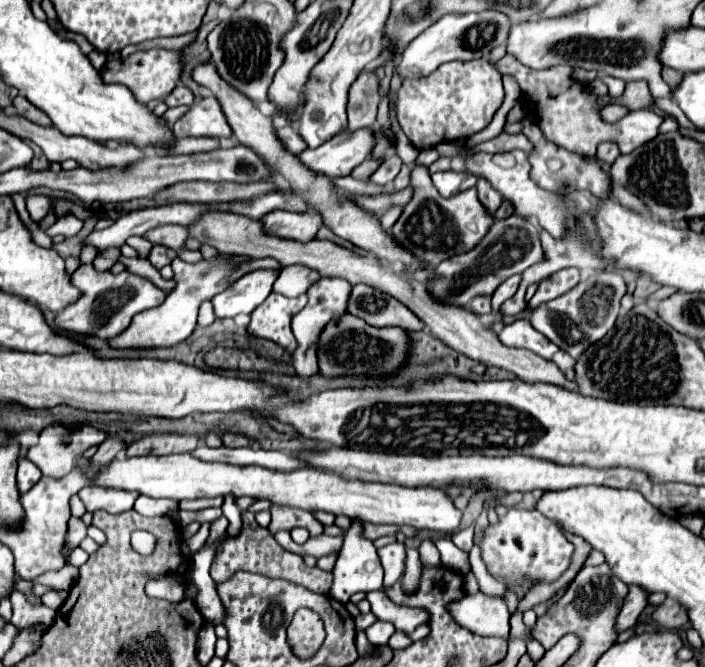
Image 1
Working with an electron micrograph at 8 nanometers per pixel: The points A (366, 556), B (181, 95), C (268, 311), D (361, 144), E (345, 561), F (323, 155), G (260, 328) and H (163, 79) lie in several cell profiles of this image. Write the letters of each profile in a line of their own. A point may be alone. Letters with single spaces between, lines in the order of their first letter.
A E
B
C G
D F
H

